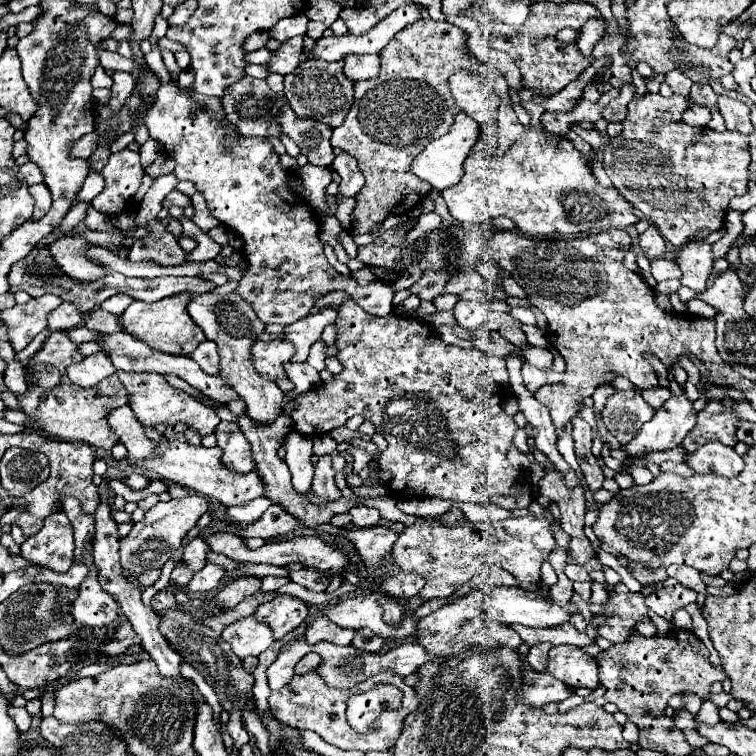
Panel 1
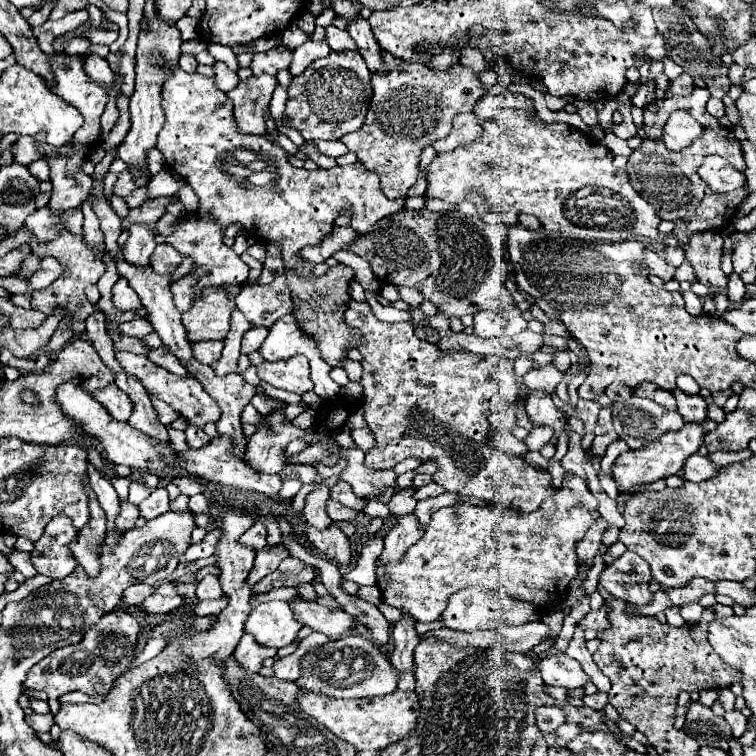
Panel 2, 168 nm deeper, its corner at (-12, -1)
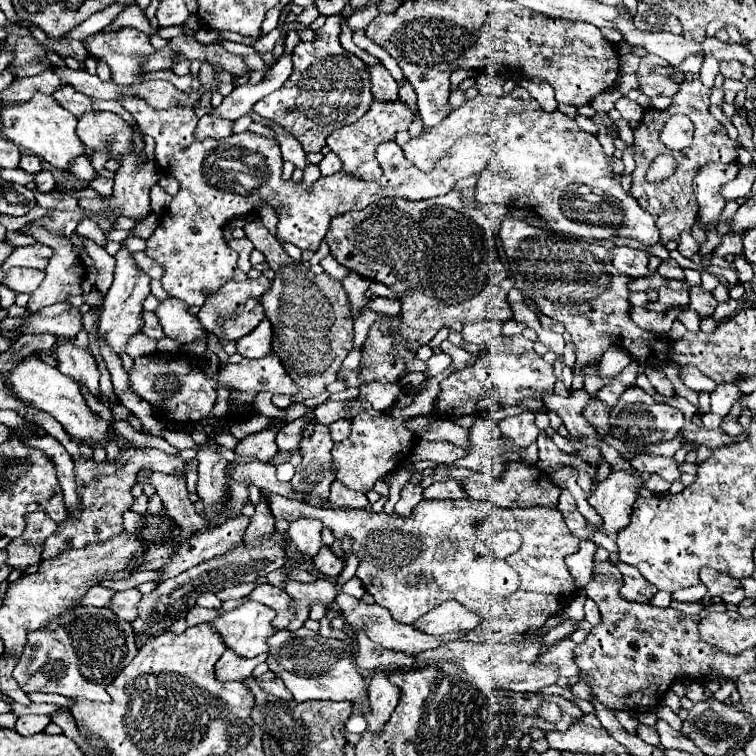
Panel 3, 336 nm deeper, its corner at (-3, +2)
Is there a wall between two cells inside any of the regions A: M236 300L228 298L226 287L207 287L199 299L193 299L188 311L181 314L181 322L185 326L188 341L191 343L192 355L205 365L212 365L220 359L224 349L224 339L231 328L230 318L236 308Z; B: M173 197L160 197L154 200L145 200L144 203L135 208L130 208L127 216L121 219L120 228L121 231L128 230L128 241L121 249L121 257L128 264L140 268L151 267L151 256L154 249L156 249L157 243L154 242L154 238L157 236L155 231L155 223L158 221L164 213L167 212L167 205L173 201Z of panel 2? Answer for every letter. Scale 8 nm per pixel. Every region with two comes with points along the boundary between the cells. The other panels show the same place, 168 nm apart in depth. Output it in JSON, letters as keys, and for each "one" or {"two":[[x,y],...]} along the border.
{"A":{"two":[[222,341],[220,339],[208,339],[197,340],[191,343]]},"B":{"two":[[154,223],[137,222],[133,223],[128,229]]}}

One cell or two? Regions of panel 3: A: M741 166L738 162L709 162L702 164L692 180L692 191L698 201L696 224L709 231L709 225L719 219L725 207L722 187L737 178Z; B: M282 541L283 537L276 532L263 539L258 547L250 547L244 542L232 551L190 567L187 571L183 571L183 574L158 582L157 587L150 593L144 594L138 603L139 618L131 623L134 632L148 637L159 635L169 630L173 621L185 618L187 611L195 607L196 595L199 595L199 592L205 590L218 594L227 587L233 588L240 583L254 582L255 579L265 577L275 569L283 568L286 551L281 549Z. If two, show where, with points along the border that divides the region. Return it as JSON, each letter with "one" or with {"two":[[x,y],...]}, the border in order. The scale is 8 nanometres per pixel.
{"A":"one","B":"one"}

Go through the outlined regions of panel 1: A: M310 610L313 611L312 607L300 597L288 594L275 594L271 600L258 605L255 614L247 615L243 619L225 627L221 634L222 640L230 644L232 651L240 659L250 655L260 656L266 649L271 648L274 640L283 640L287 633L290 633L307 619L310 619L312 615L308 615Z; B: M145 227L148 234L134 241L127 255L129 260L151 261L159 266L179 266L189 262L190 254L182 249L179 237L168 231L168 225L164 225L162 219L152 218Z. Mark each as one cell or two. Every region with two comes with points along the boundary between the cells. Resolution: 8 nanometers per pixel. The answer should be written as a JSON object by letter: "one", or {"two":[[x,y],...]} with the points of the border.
{"A":{"two":[[255,614],[259,620],[263,621],[271,629],[272,636],[275,639]]},"B":"one"}

